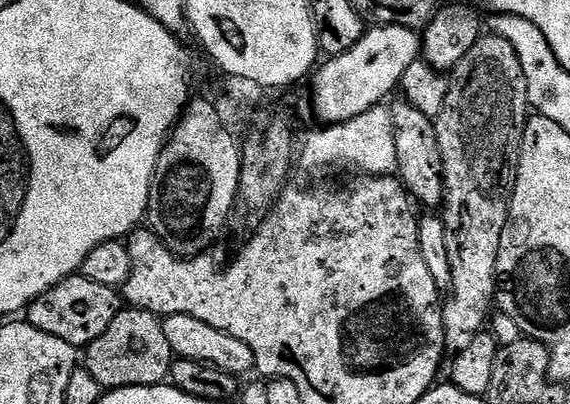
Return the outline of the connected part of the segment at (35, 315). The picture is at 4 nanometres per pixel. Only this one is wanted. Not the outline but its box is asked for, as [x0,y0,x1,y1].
[25,273,121,349]

